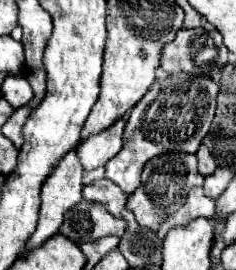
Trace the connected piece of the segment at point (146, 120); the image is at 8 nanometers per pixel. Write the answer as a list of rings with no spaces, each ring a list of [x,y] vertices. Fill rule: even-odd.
[[[181,72],[171,74],[165,80],[157,80],[143,100],[139,100],[139,104],[131,110],[123,132],[123,148],[111,162],[107,162],[105,176],[125,194],[133,194],[141,182],[141,172],[147,160],[171,150],[195,154],[211,128],[217,92],[219,84],[207,76],[189,76]]]

